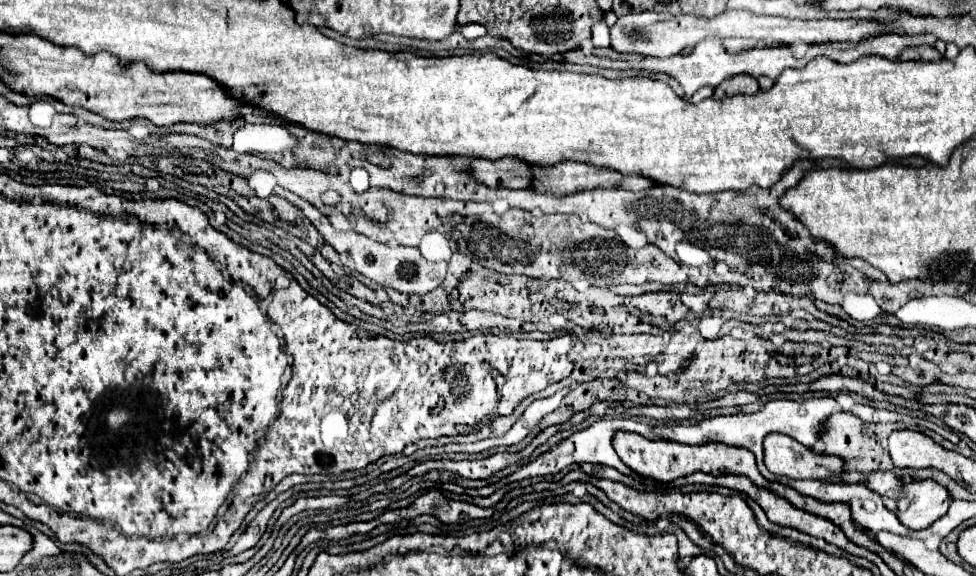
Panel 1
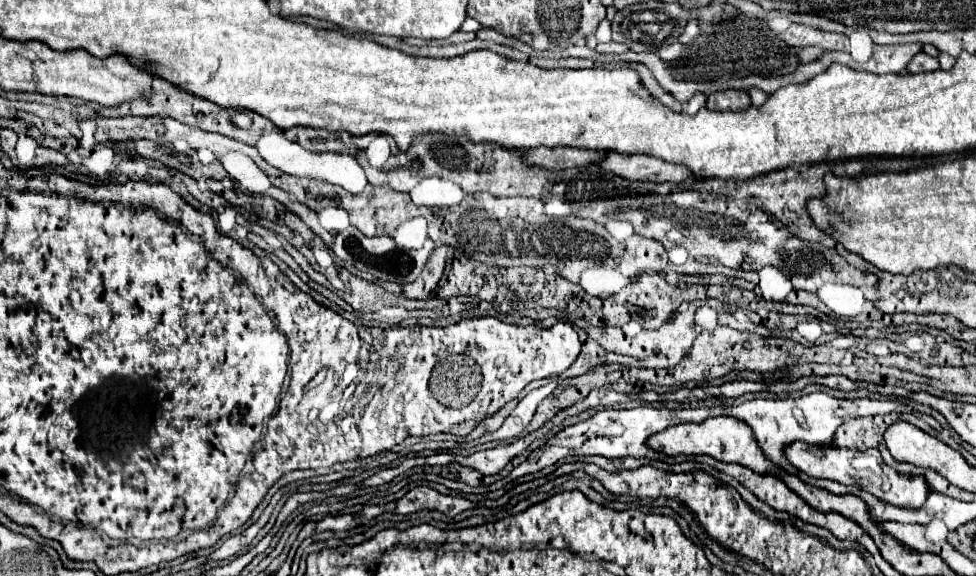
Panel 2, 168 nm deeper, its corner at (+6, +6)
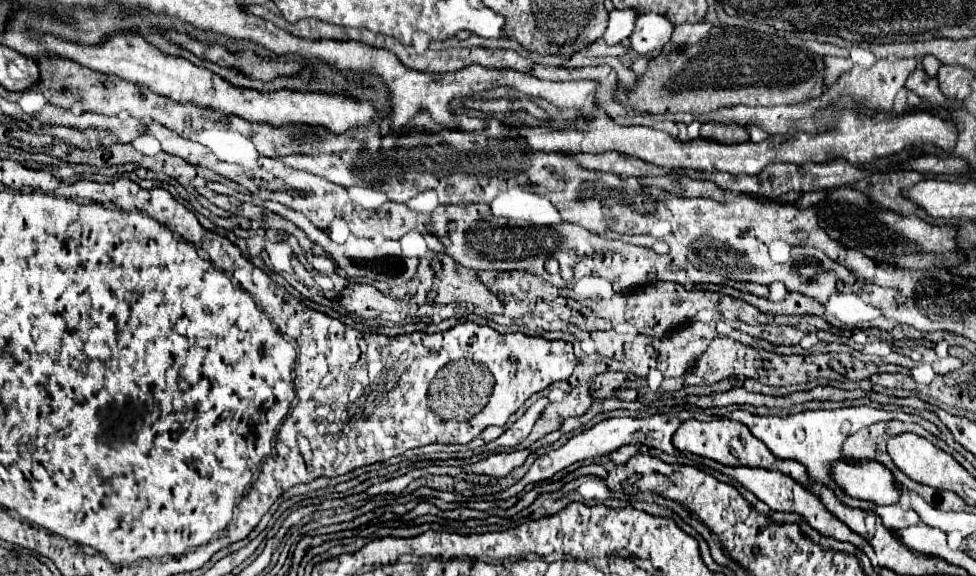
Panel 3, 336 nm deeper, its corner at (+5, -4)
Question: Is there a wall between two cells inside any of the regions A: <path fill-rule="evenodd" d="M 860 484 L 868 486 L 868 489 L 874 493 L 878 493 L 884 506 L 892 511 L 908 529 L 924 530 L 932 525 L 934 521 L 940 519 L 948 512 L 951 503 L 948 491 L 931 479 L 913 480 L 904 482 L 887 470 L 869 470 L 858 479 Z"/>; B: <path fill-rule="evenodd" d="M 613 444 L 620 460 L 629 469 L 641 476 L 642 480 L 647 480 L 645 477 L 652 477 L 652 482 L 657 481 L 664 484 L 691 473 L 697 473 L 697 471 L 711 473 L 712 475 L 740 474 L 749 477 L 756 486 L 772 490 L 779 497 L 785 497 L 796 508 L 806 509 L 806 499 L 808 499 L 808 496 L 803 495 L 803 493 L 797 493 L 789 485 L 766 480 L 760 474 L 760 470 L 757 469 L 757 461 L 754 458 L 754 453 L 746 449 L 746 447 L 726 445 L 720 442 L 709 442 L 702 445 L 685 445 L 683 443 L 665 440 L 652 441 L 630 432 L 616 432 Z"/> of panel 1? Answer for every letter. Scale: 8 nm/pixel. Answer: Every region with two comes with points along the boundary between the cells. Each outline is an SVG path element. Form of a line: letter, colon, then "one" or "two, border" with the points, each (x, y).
A: one
B: one

